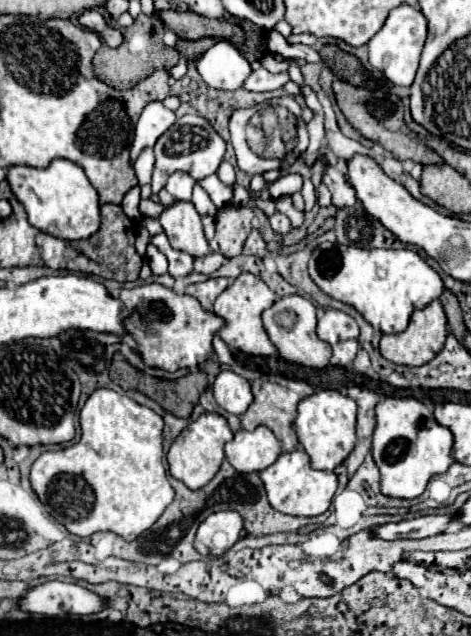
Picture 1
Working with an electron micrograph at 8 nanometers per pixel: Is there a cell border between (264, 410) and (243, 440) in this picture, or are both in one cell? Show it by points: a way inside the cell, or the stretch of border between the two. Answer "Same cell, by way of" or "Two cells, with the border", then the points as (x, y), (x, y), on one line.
Two cells, with the border (241, 428), (253, 431), (256, 427), (266, 426), (268, 429), (271, 429), (271, 432), (274, 433), (282, 444), (283, 452)

